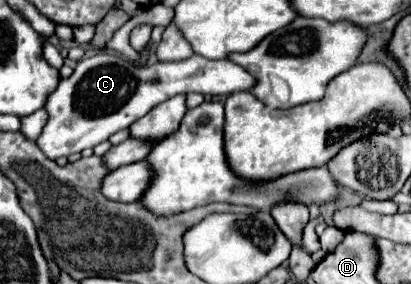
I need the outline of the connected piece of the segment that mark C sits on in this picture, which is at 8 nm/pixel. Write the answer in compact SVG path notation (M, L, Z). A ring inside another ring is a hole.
M96 53L78 61L70 77L62 77L58 87L48 95L44 109L48 111L48 123L38 137L36 145L48 159L68 157L80 153L86 147L94 147L106 141L120 129L128 129L134 121L146 115L156 105L168 101L174 95L202 93L202 95L230 95L246 91L254 85L252 75L240 69L240 65L228 59L204 59L192 55L180 63L154 63L136 65L134 61L116 53Z

